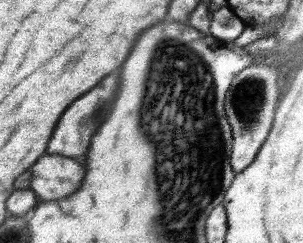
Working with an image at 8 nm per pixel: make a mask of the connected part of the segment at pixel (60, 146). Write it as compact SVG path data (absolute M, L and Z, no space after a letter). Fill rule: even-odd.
M111 72L105 80L101 80L101 84L97 84L97 88L93 88L91 92L85 92L85 96L81 96L79 100L75 100L61 116L61 120L57 122L57 128L51 136L51 142L47 146L47 154L61 154L69 158L85 157L83 154L89 152L91 146L91 138L99 126L105 122L105 118L109 116L115 100L117 100L117 92L119 92L119 74Z

